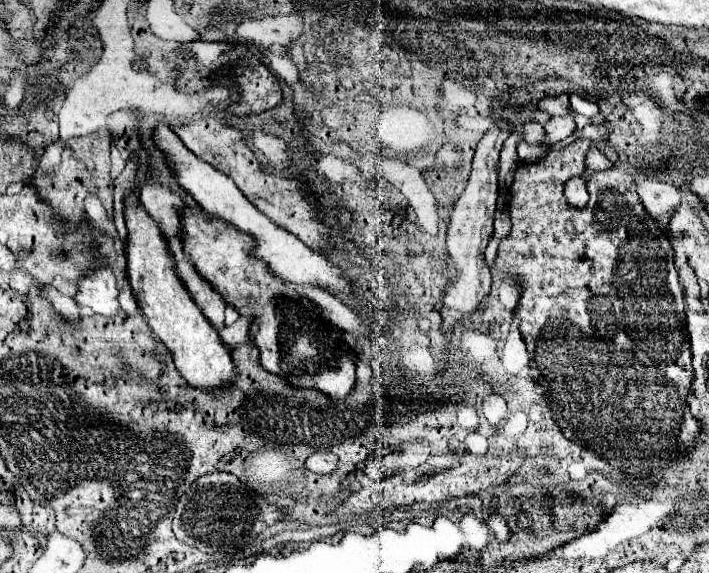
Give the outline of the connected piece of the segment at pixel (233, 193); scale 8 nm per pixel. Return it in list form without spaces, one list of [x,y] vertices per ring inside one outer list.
[[[157,126],[155,130],[155,142],[157,146],[167,152],[171,168],[179,180],[179,184],[203,206],[203,210],[213,216],[213,218],[221,218],[221,222],[229,222],[231,226],[237,226],[237,230],[241,230],[243,234],[253,236],[255,240],[255,248],[253,248],[253,256],[259,258],[261,262],[265,262],[273,274],[277,274],[277,278],[281,278],[283,282],[297,282],[297,284],[311,284],[311,286],[325,286],[333,292],[347,292],[351,294],[351,284],[349,280],[341,274],[341,270],[337,270],[325,256],[321,256],[319,252],[311,250],[309,246],[305,246],[295,234],[287,232],[285,228],[281,228],[279,224],[271,222],[263,212],[259,212],[245,196],[243,192],[233,184],[231,178],[227,178],[225,174],[221,174],[219,170],[215,170],[211,164],[203,162],[201,158],[193,156],[183,142],[179,140],[179,136],[169,128],[169,126]]]

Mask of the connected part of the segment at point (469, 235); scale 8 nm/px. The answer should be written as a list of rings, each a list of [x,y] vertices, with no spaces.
[[[493,126],[483,140],[477,146],[475,158],[473,158],[473,168],[465,186],[465,192],[461,194],[459,202],[453,208],[451,214],[451,224],[447,230],[447,252],[451,262],[455,264],[459,276],[457,280],[447,288],[447,294],[443,298],[443,330],[447,332],[447,336],[451,334],[453,326],[457,320],[471,316],[471,312],[477,308],[477,304],[489,294],[491,288],[491,272],[485,264],[485,248],[487,242],[493,234],[493,212],[495,212],[495,202],[499,196],[499,188],[497,188],[497,164],[499,164],[499,152],[501,146],[505,142],[505,138],[509,136],[507,130],[499,130],[497,126]]]

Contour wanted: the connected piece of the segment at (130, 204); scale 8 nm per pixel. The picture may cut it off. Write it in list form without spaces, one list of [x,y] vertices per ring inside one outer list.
[[[129,194],[125,202],[127,202],[125,220],[127,220],[127,230],[129,230],[127,274],[151,330],[169,348],[169,352],[173,352],[173,362],[177,370],[183,374],[183,378],[191,386],[215,390],[219,386],[233,384],[237,372],[231,362],[229,350],[223,346],[217,330],[203,316],[199,306],[191,300],[187,288],[177,276],[175,266],[173,266],[173,256],[161,234],[161,226],[145,212],[137,196]]]

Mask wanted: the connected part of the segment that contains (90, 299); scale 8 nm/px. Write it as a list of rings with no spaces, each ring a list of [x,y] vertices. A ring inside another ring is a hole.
[[[105,260],[101,266],[93,272],[93,276],[79,282],[79,292],[75,296],[75,302],[83,308],[91,308],[97,314],[103,316],[115,316],[119,302],[117,302],[117,286],[113,272],[105,266]]]

